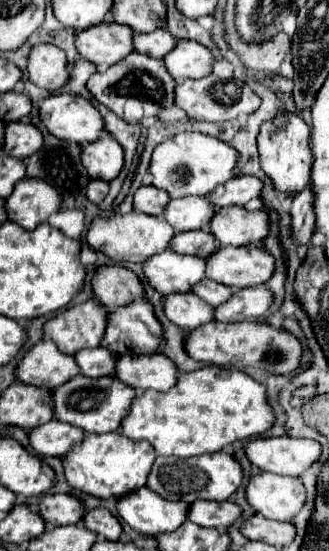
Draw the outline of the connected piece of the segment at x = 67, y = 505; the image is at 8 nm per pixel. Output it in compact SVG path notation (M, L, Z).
M71 493L43 495L39 513L51 525L73 525L83 519L85 503Z

